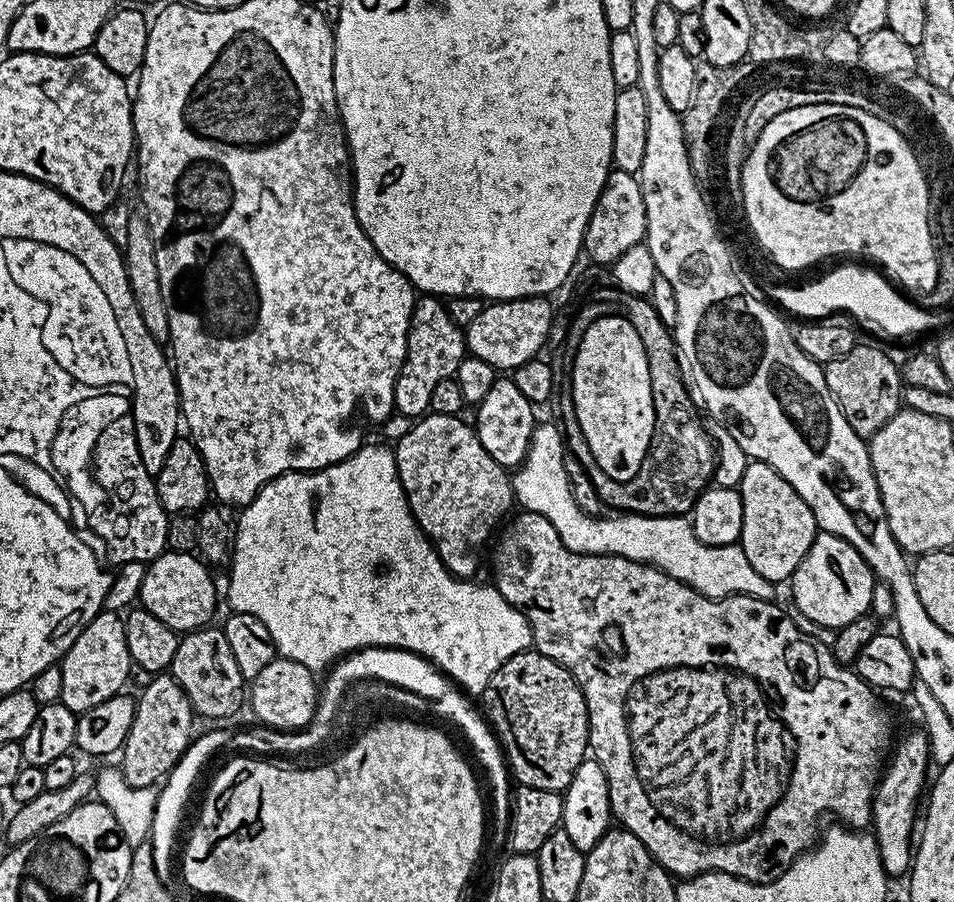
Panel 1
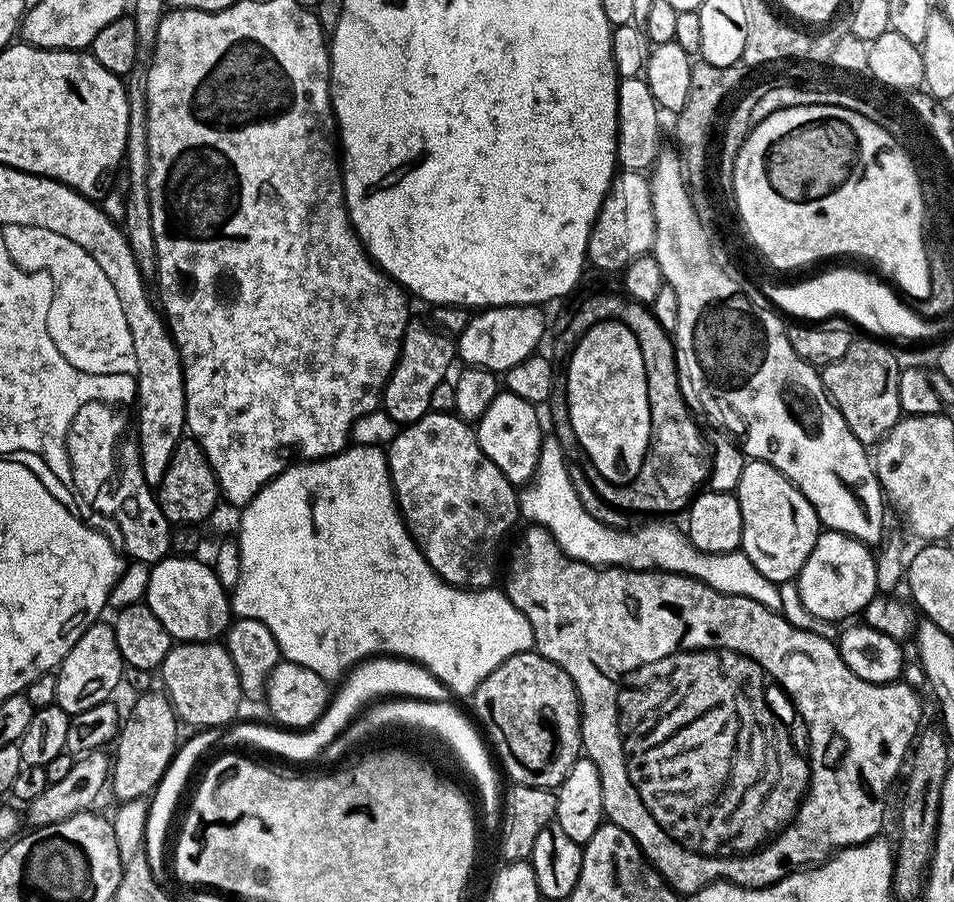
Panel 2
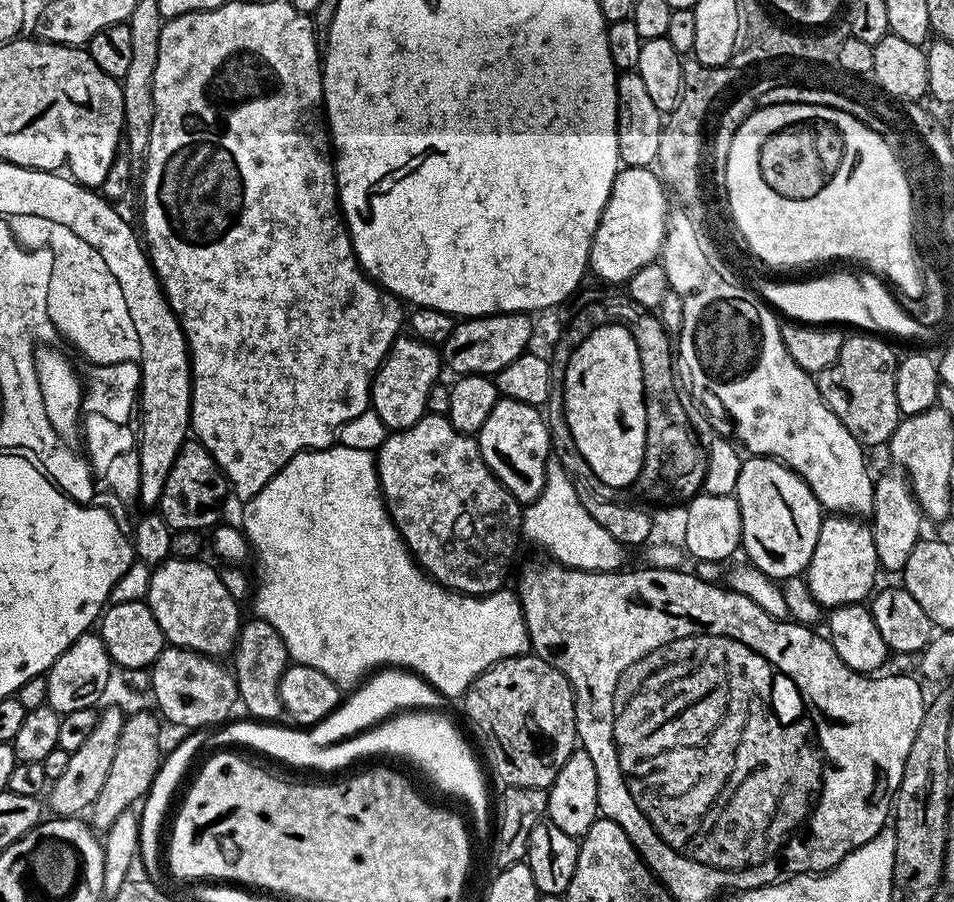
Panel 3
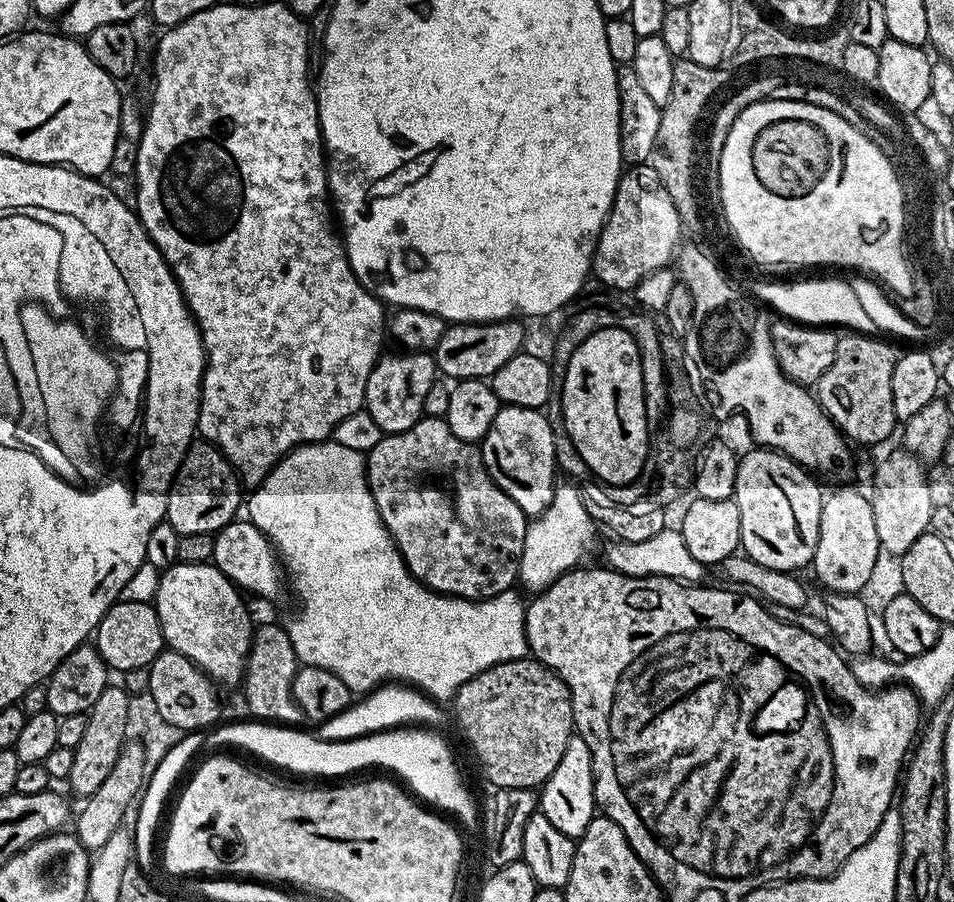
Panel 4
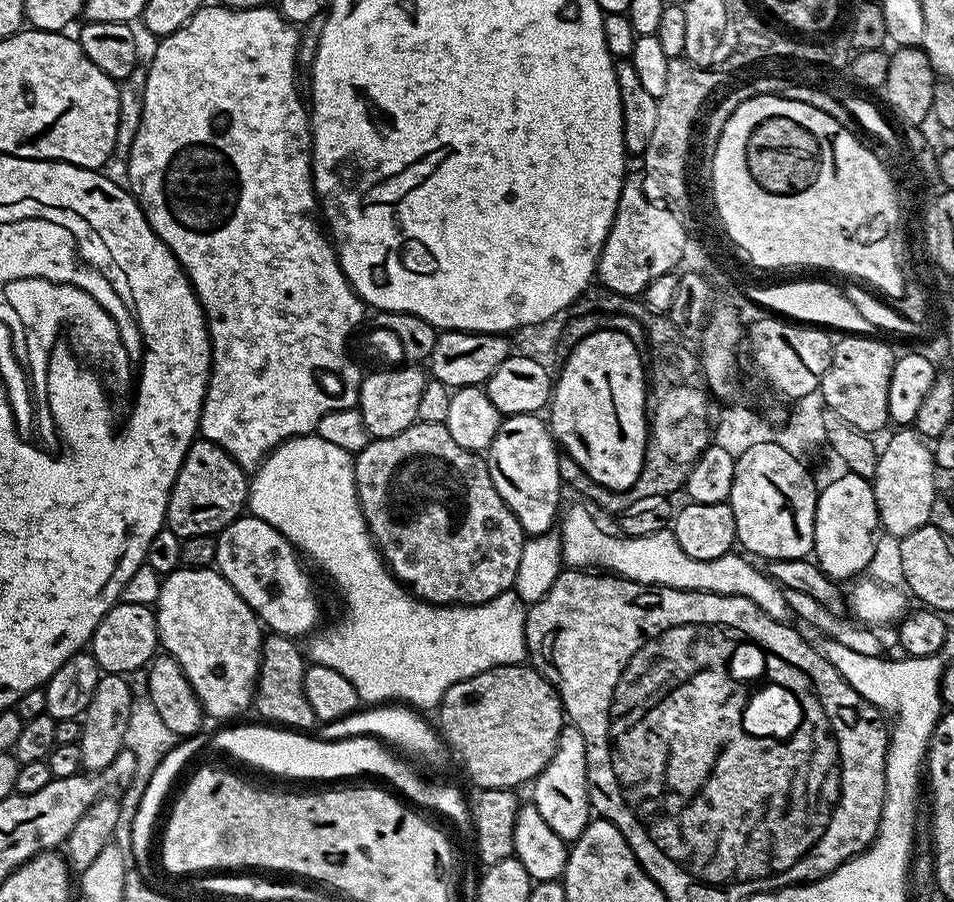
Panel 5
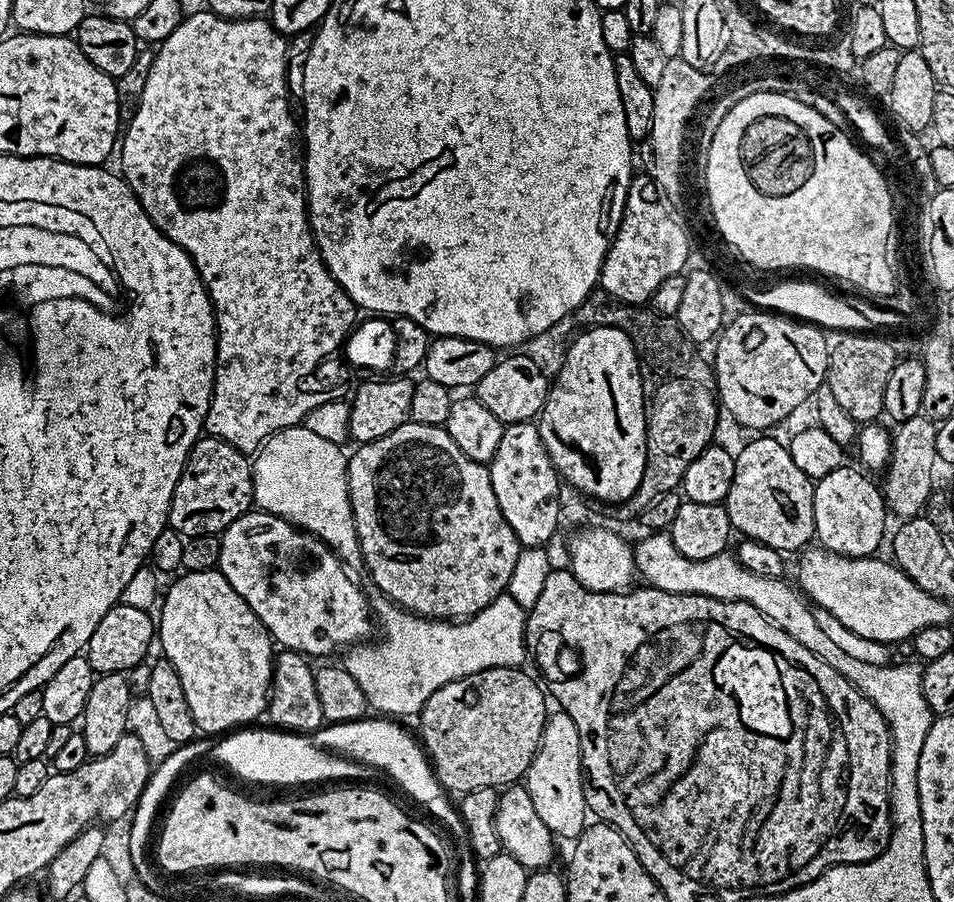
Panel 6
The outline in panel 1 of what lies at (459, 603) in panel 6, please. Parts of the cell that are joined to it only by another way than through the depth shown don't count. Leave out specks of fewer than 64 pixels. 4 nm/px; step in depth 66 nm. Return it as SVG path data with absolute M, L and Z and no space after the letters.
M432 412L415 421L413 429L401 440L395 441L394 451L397 462L397 477L402 482L402 490L416 524L427 534L429 542L436 547L436 553L454 576L475 577L480 568L480 555L496 527L501 527L500 519L514 508L512 476L490 454L478 438L475 427L460 416L447 416Z

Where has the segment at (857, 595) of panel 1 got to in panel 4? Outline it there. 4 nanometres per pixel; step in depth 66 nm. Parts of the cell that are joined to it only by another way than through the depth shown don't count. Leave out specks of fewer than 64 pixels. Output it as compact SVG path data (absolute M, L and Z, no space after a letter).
M844 488L841 492L827 493L822 506L822 518L818 530L818 546L812 556L811 571L816 571L816 576L825 584L827 591L859 594L873 573L875 559L881 550L878 533L874 526L874 515L871 513L869 497L859 492L856 488Z

